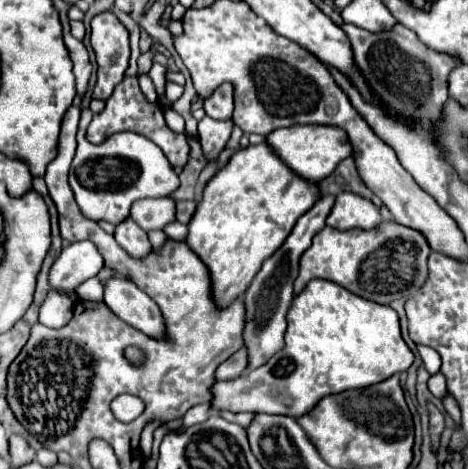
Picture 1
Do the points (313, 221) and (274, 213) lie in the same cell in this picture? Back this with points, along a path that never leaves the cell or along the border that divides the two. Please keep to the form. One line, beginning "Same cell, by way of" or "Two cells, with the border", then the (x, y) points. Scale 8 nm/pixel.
Two cells, with the border (262, 267), (263, 263), (283, 245), (285, 239), (291, 234), (293, 227), (297, 224), (297, 221), (315, 206), (315, 203), (319, 201), (322, 195)

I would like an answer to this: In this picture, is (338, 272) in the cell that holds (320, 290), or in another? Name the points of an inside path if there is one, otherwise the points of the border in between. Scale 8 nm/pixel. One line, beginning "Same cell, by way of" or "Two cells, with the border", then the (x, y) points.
Two cells, with the border (294, 296), (301, 294), (313, 279), (324, 279), (341, 285), (347, 291), (363, 299), (368, 299), (381, 305), (390, 305)

